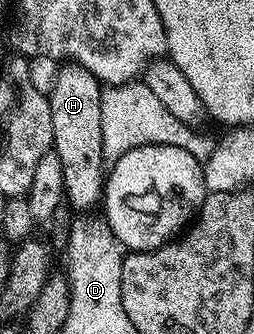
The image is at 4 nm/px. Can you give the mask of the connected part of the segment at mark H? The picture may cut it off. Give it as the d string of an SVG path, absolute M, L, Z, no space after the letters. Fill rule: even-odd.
M65 63L58 68L49 92L51 107L52 152L62 161L64 192L67 201L77 207L85 207L103 195L99 167L102 153L101 91L102 82L78 63Z

